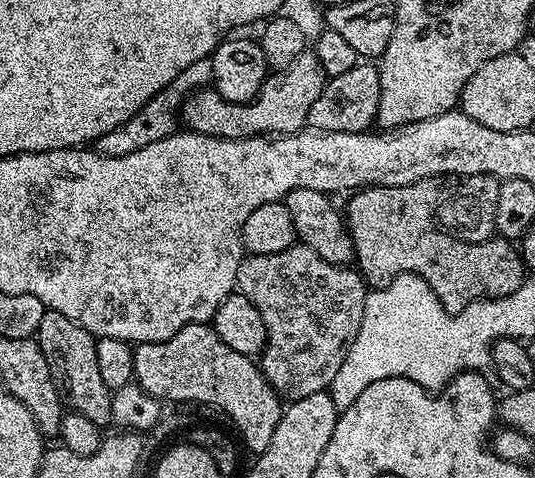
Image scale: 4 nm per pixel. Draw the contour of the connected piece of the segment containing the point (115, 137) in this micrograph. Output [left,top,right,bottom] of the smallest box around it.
[95,57,213,156]

